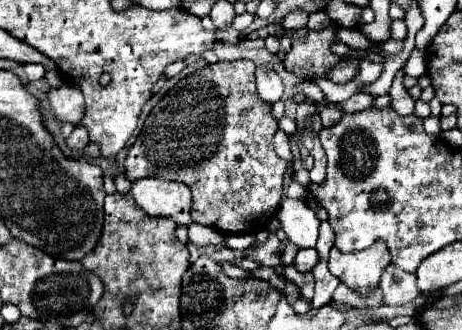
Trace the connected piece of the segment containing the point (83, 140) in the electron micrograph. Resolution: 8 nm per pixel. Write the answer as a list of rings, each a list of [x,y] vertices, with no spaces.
[[[76,125],[74,127],[74,131],[72,131],[72,135],[66,139],[66,143],[72,147],[72,149],[84,149],[86,145],[88,145],[88,133],[86,133],[86,129],[82,129],[82,125]]]

